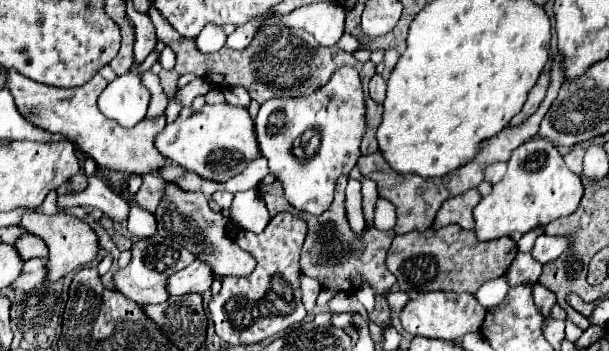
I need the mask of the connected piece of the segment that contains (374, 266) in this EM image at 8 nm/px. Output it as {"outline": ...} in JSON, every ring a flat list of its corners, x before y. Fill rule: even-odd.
{"outline":[[340,177,338,183,336,183,336,199,330,205,330,209,324,211,322,215,304,215,304,219,308,221,308,235,306,235,306,243,304,243,302,259,300,259,302,273,320,281,320,285,324,289,334,289,334,291,348,293,348,291,356,291,358,285,362,283,362,279,366,279,366,281,372,283,376,293,384,293,390,285,396,283,396,277,384,265,386,251,380,249,380,241,382,241,382,247,384,247,386,237,384,237,382,231,376,231,376,229,364,231,366,249,360,251,360,241,352,233,352,229,348,225,348,219,346,219,344,189,346,189,346,177],[376,247,378,247,378,251,376,251],[368,249,372,249,372,251,368,251]]}

